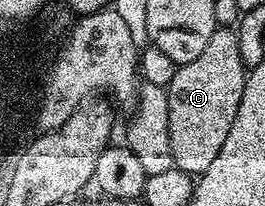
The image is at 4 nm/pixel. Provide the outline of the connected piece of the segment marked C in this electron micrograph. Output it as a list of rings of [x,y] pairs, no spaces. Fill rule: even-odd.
[[[216,28],[209,36],[201,56],[189,60],[189,64],[174,67],[171,83],[166,83],[169,112],[169,140],[172,160],[178,169],[198,176],[213,164],[229,128],[233,128],[233,116],[241,104],[248,71],[241,60],[241,44],[238,33],[231,28]]]

